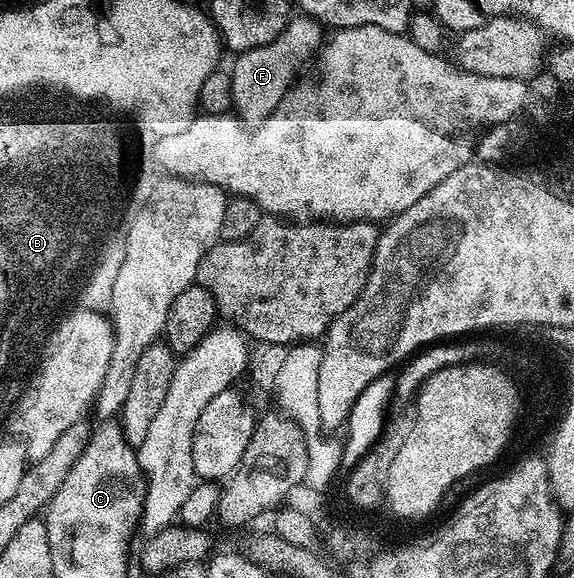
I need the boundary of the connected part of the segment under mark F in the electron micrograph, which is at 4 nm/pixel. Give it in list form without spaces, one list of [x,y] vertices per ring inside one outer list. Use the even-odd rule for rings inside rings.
[[[305,16],[291,17],[290,23],[272,40],[260,48],[237,55],[233,60],[234,70],[229,71],[232,84],[233,109],[243,123],[257,124],[269,116],[282,103],[286,93],[295,85],[294,73],[309,60],[312,54],[317,55],[324,42],[324,27],[314,18]]]

